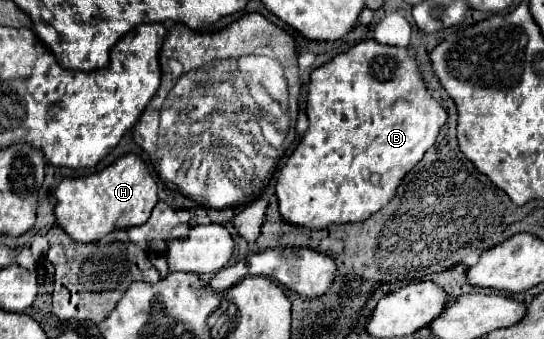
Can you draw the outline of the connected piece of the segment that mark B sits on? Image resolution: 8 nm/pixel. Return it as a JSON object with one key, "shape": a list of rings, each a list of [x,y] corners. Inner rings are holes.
{"shape":[[[367,39],[313,69],[307,95],[309,129],[281,169],[275,185],[279,213],[295,227],[327,229],[329,225],[361,223],[393,197],[403,177],[423,159],[447,121],[445,109],[433,101],[419,75],[417,61],[405,47],[381,45]]]}

